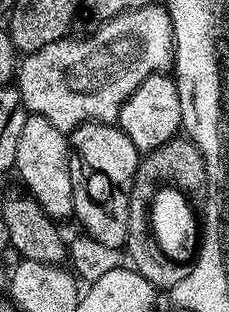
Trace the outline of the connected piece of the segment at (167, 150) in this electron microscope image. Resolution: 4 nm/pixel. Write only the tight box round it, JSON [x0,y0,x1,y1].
[126,138,208,290]

